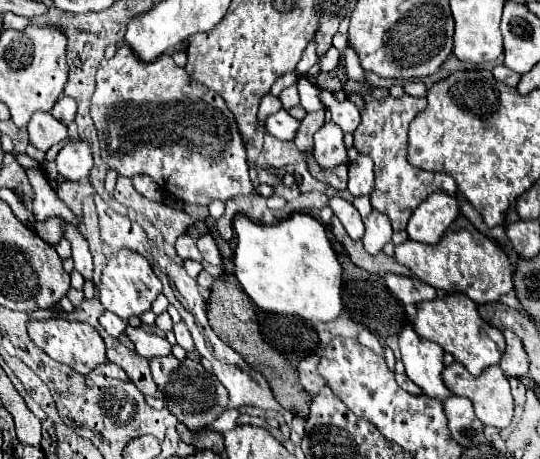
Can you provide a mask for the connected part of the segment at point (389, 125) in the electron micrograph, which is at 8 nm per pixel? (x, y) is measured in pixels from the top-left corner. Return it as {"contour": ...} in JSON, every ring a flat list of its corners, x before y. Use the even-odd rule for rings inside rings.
{"contour":[[346,78,344,84,342,84,346,98,356,94,366,102,364,110,362,110,362,122,360,122,358,130,354,132,354,148,360,154,370,156,372,162,374,162,376,180,374,180,374,188,370,192,372,208,386,214,392,220,392,228,398,232,398,230,406,228,412,212,432,192,442,190,450,196,456,196,456,182,448,174,426,172,426,170,418,170,412,164,408,164,408,158,406,158,408,126,426,108,426,98,414,98,414,96,404,94,402,98,386,96,382,100,376,100,370,94,370,88,372,86,366,80,358,82,354,78]]}

